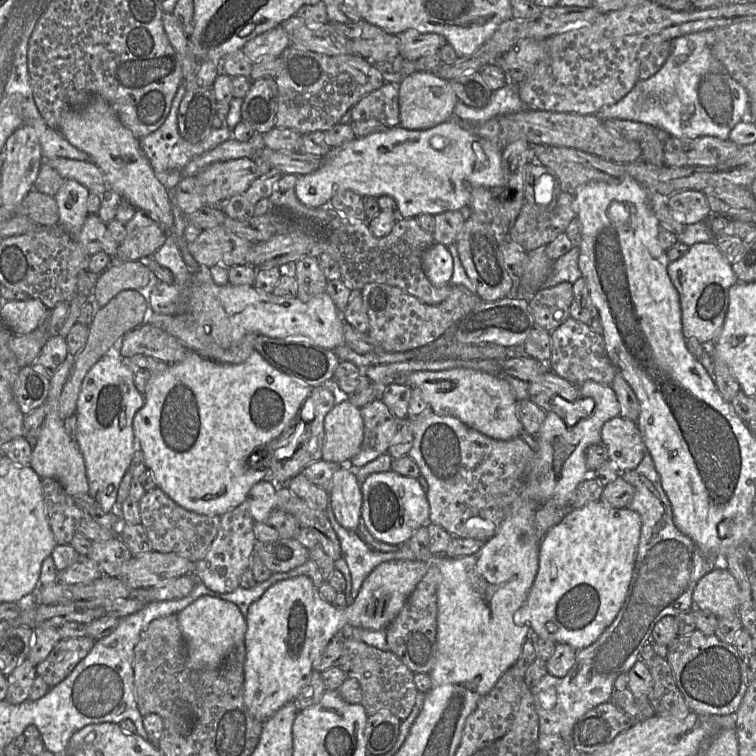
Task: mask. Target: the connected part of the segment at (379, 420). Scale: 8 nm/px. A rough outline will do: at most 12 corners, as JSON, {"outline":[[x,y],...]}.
{"outline":[[382,399],[363,406],[357,468],[388,451],[400,423]]}

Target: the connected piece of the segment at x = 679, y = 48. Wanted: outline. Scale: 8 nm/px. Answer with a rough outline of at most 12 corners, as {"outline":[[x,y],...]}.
{"outline":[[715,30],[674,39],[653,76],[601,120],[728,140],[749,97],[712,54]]}

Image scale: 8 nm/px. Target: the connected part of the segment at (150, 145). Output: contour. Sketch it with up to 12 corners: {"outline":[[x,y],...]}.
{"outline":[[182,83],[169,114],[139,139],[156,175],[182,170],[194,157],[232,138],[227,125],[198,143],[183,139],[177,114]]}

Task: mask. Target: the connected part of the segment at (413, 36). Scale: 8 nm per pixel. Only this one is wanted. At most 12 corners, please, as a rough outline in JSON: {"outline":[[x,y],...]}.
{"outline":[[399,33],[399,55],[417,61],[446,43],[437,33]]}

